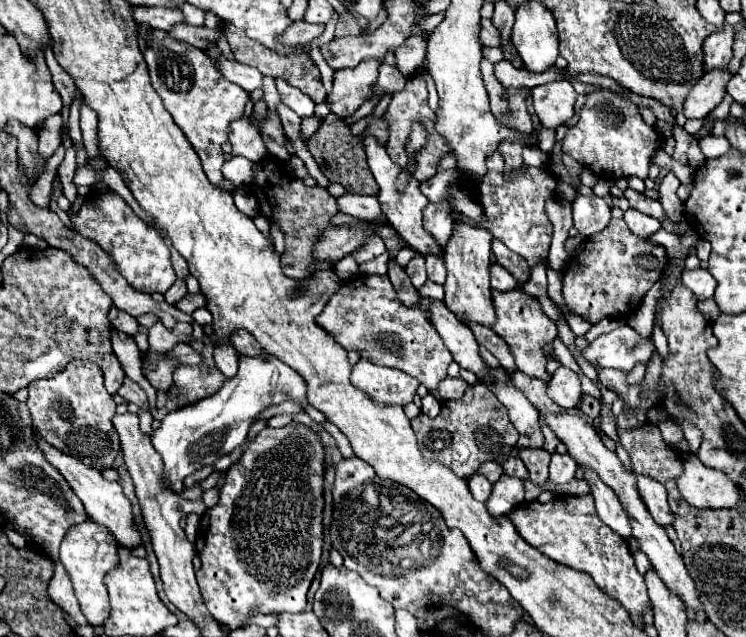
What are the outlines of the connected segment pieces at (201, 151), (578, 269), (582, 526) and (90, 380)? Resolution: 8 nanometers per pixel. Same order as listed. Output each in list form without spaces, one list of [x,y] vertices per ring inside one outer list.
[[[154,30],[154,40],[148,44],[144,60],[150,70],[152,86],[158,90],[166,110],[172,114],[174,122],[180,126],[180,130],[186,134],[188,142],[200,156],[208,180],[222,188],[222,164],[226,162],[222,146],[228,144],[230,124],[244,118],[248,92],[244,92],[238,84],[228,82],[214,68],[214,62],[204,50],[172,40],[162,30]]]
[[[612,218],[610,224],[590,236],[580,254],[574,254],[564,272],[564,302],[570,312],[582,316],[590,324],[602,318],[624,320],[632,316],[642,302],[642,296],[664,276],[666,270],[664,246],[634,236],[624,218]]]
[[[558,496],[546,504],[524,502],[508,516],[530,546],[564,566],[590,574],[598,588],[602,588],[612,600],[618,600],[630,616],[646,614],[650,600],[644,576],[634,566],[628,542],[598,518],[592,496]]]
[[[72,360],[66,370],[48,380],[34,380],[28,390],[28,408],[36,432],[48,444],[100,472],[114,466],[114,458],[120,450],[120,440],[112,424],[112,418],[116,414],[116,402],[106,392],[102,370],[98,370],[94,362]]]

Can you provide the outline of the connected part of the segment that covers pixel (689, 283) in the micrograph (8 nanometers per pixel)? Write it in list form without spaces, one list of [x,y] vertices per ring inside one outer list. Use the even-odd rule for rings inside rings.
[[[684,270],[682,272],[682,284],[694,292],[698,300],[708,300],[714,296],[716,280],[708,270]]]

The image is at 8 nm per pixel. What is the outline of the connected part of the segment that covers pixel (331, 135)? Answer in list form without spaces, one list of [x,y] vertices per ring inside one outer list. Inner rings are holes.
[[[328,114],[322,120],[318,134],[314,134],[308,140],[308,150],[314,156],[314,160],[318,162],[318,166],[322,168],[322,172],[328,176],[330,182],[342,184],[352,194],[376,194],[378,192],[378,184],[366,164],[366,154],[364,154],[360,136],[352,136],[350,126],[344,120],[340,120],[338,116]]]

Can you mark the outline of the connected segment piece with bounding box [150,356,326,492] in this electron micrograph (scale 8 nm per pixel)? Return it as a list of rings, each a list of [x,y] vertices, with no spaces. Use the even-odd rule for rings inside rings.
[[[240,356],[238,374],[234,378],[226,380],[226,384],[220,388],[218,394],[208,396],[192,406],[184,406],[174,412],[168,412],[166,418],[162,420],[160,428],[152,432],[152,436],[150,436],[152,444],[164,458],[164,464],[168,464],[164,468],[168,486],[174,492],[182,492],[184,490],[182,480],[186,476],[190,476],[194,470],[198,470],[206,464],[212,464],[216,458],[230,454],[234,448],[238,448],[246,440],[248,430],[254,424],[254,420],[258,418],[258,414],[272,404],[284,402],[286,398],[300,400],[304,404],[308,416],[314,422],[318,422],[318,424],[326,422],[326,416],[306,402],[306,384],[296,370],[292,370],[290,366],[286,366],[284,362],[280,362],[274,356],[266,356],[266,358]],[[206,436],[212,436],[214,440],[218,440],[216,450],[200,446],[200,440]]]

